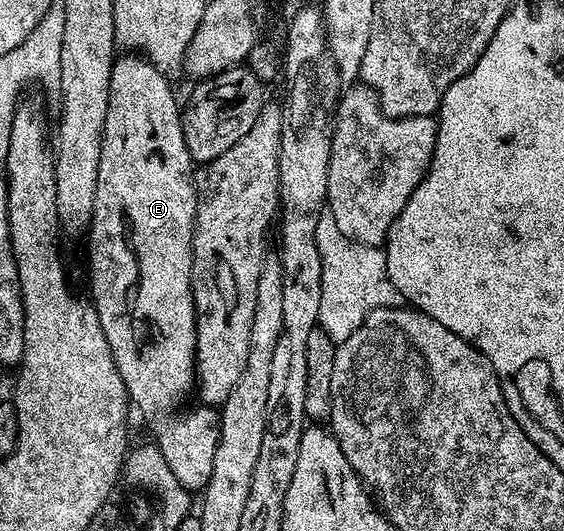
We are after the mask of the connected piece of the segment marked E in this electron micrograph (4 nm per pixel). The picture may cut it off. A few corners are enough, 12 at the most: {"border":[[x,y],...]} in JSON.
{"border":[[142,55],[110,68],[90,294],[126,395],[205,490],[192,162]]}

